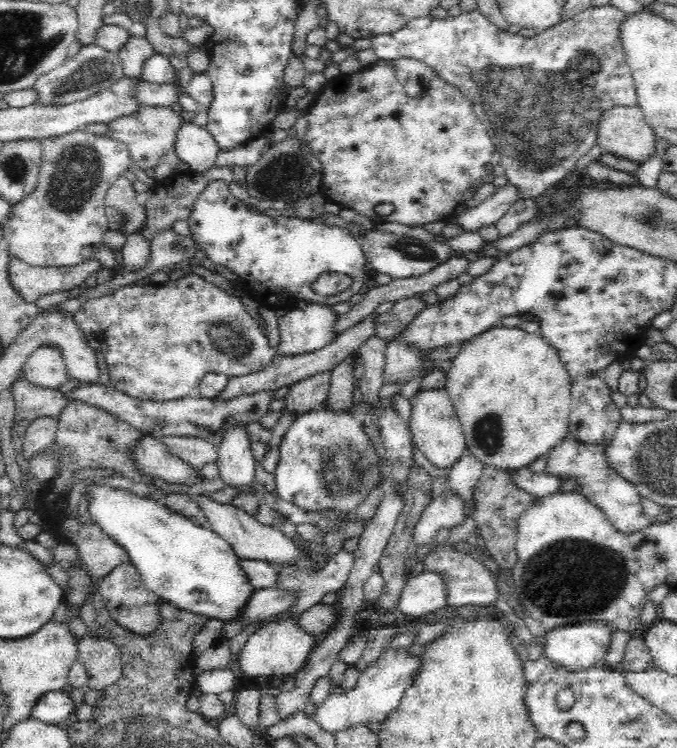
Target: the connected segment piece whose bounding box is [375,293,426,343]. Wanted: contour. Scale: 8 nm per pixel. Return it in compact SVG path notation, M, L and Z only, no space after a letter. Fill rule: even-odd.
M421 293L397 300L390 311L375 318L375 335L387 343L390 342L425 306Z

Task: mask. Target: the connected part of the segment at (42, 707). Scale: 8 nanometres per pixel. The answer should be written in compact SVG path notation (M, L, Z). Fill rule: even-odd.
M54 691L44 693L38 698L31 708L31 716L36 720L56 725L68 718L74 710L76 706L68 693Z

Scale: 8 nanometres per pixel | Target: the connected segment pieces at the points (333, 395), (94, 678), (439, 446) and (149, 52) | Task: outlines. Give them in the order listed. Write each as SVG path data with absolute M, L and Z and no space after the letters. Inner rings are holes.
M358 352L347 357L331 371L331 386L326 402L328 410L334 413L352 413L355 406L352 401L354 389L354 368Z
M88 633L78 641L76 648L77 660L84 665L89 676L86 688L95 688L100 692L120 678L123 660L111 640Z
M446 388L417 392L410 402L412 415L409 425L412 443L436 468L452 468L467 449L465 436Z
M130 35L125 45L117 52L123 73L130 78L140 79L144 61L155 53L146 37Z

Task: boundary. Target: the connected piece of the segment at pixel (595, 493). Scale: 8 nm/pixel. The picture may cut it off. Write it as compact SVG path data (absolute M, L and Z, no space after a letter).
M569 434L545 455L547 474L563 479L563 484L570 480L576 483L574 492L584 495L588 501L598 505L604 516L618 532L632 534L656 522L650 518L641 507L641 496L634 484L611 470L606 464L604 444L584 444Z

